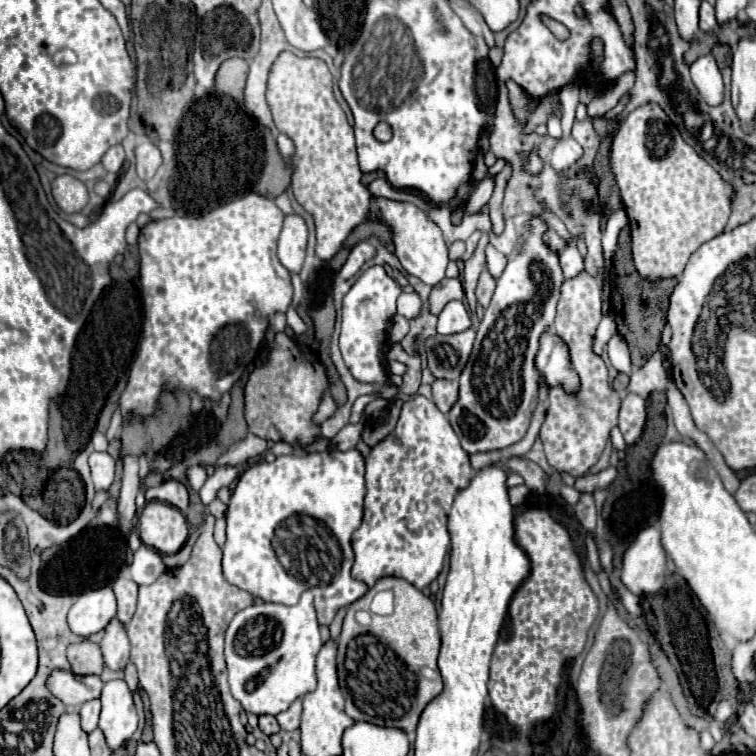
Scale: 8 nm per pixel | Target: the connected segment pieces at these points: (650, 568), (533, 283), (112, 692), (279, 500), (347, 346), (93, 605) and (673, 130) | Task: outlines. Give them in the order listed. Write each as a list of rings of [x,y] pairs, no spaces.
[[[657,526],[643,528],[623,554],[621,582],[637,594],[653,594],[665,580],[665,550]]]
[[[531,216],[529,232],[517,246],[517,250],[507,256],[507,266],[503,274],[497,280],[497,288],[493,294],[493,300],[489,308],[485,310],[485,316],[481,320],[481,326],[477,330],[473,354],[469,358],[469,364],[461,372],[459,378],[459,400],[449,410],[449,422],[455,430],[455,434],[461,440],[461,446],[467,454],[475,452],[489,452],[489,450],[501,450],[515,442],[519,442],[531,422],[531,414],[537,406],[537,390],[539,390],[539,370],[535,368],[535,356],[541,344],[541,336],[553,328],[555,308],[561,298],[561,284],[565,282],[559,256],[561,252],[553,250],[545,240],[545,232],[549,226],[541,216]]]
[[[111,680],[103,686],[101,704],[99,728],[103,730],[109,750],[117,752],[137,730],[133,696],[123,680]]]
[[[327,448],[325,452],[317,452],[317,454],[307,454],[307,456],[279,456],[275,462],[259,462],[255,466],[249,466],[233,494],[231,494],[231,500],[229,500],[229,508],[227,508],[227,542],[225,542],[225,548],[223,548],[223,576],[229,584],[249,592],[253,598],[259,598],[263,602],[275,602],[275,604],[297,604],[297,600],[301,598],[301,594],[305,590],[311,590],[313,596],[315,596],[315,610],[317,610],[317,622],[323,624],[323,626],[329,626],[337,614],[339,608],[343,606],[349,606],[353,604],[357,598],[361,598],[369,586],[361,580],[355,580],[351,576],[351,568],[353,568],[353,562],[355,562],[355,554],[353,554],[353,548],[351,548],[351,534],[361,526],[361,520],[363,520],[363,498],[365,498],[365,458],[363,454],[353,448],[353,450],[347,450],[347,452],[341,452],[341,450],[335,450],[335,448]]]
[[[375,264],[367,268],[359,280],[351,286],[351,290],[343,298],[343,320],[341,320],[341,336],[339,348],[345,366],[353,374],[355,380],[367,384],[385,384],[389,374],[383,364],[383,346],[387,342],[389,330],[393,326],[393,316],[397,314],[397,298],[403,292],[399,282],[391,278],[383,266]]]
[[[99,588],[79,596],[79,600],[69,610],[67,624],[73,634],[81,638],[89,638],[101,632],[115,618],[115,612],[117,612],[117,604],[113,590]]]
[[[645,104],[621,122],[609,148],[609,164],[621,190],[621,200],[629,218],[633,238],[633,262],[639,276],[647,282],[661,278],[681,278],[689,256],[707,240],[721,234],[733,206],[733,186],[689,146],[671,118],[659,104]]]

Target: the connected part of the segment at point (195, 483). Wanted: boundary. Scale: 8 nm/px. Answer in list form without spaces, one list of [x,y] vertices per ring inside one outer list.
[[[191,466],[191,468],[187,470],[185,484],[187,484],[191,490],[197,492],[197,490],[205,484],[205,480],[207,480],[207,472],[205,472],[203,466]]]

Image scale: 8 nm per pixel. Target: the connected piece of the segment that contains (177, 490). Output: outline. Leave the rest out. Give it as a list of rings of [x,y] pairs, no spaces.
[[[165,480],[157,488],[147,488],[145,498],[147,498],[147,502],[151,502],[151,500],[167,502],[167,504],[179,508],[181,512],[185,512],[189,505],[187,486],[183,482],[177,482],[177,480]]]

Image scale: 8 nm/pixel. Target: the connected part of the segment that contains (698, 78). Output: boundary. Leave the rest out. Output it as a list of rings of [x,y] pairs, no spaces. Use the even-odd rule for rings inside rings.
[[[711,54],[701,56],[691,64],[691,80],[699,90],[701,102],[709,106],[719,106],[723,102],[723,76]]]

